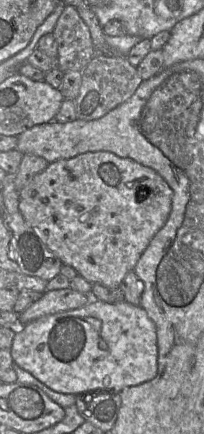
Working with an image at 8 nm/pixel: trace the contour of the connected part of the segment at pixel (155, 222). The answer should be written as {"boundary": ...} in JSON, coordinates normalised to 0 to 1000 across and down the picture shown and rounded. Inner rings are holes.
{"boundary":[[[480,348],[392,355],[348,366],[240,376],[230,387],[147,412],[93,440],[93,484],[132,516],[176,535],[240,574],[299,599],[373,622],[377,631],[446,654],[490,654],[529,664],[583,664],[613,636],[657,622],[681,594],[725,569],[765,537],[804,521],[843,475],[843,438],[814,417],[745,387],[642,366],[593,364],[554,353]]]}

